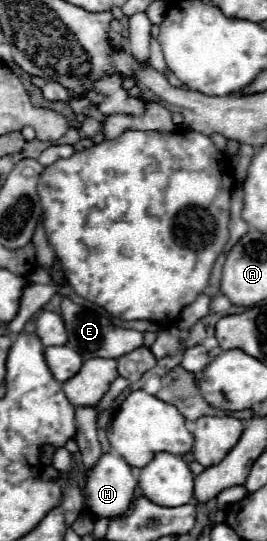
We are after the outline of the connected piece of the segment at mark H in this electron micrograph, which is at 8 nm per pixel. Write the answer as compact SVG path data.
M104 453L100 457L100 461L96 463L96 467L88 471L88 477L86 477L86 507L96 517L122 515L130 507L136 485L138 485L138 481L132 475L132 467L120 455Z

